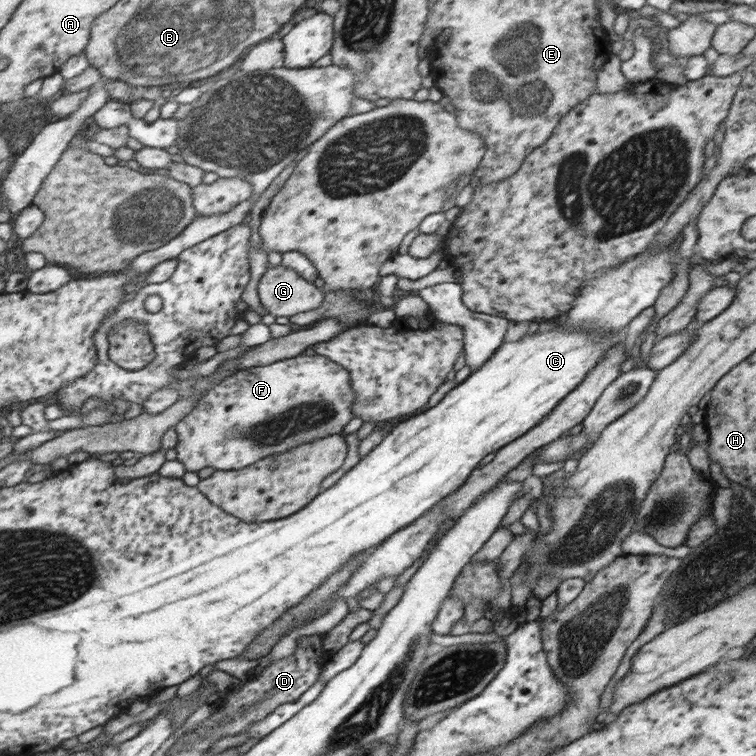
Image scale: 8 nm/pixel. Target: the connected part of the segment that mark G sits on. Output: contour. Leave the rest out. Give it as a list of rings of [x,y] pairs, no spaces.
[[[280,264],[260,280],[262,306],[273,316],[295,316],[322,308],[326,293],[296,270]]]

